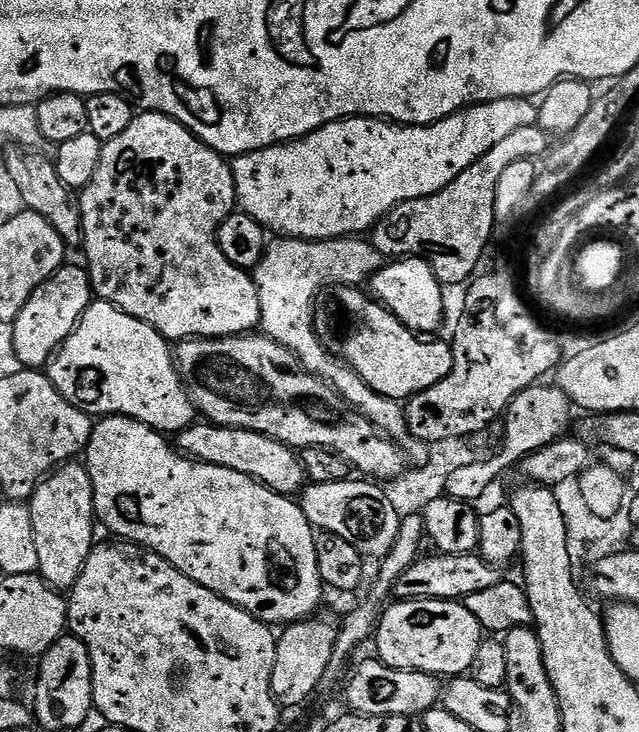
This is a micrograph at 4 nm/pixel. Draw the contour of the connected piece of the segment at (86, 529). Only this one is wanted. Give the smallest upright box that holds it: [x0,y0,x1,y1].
[30,462,98,590]

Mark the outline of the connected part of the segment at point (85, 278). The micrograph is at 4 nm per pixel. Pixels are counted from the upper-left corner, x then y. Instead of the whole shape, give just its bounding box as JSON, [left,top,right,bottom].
[10,263,94,369]

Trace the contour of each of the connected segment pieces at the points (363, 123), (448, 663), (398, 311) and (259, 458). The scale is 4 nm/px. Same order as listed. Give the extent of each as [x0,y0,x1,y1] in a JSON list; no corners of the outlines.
[[230,96,537,240],[375,598,486,678],[371,256,444,334],[174,422,306,496]]

